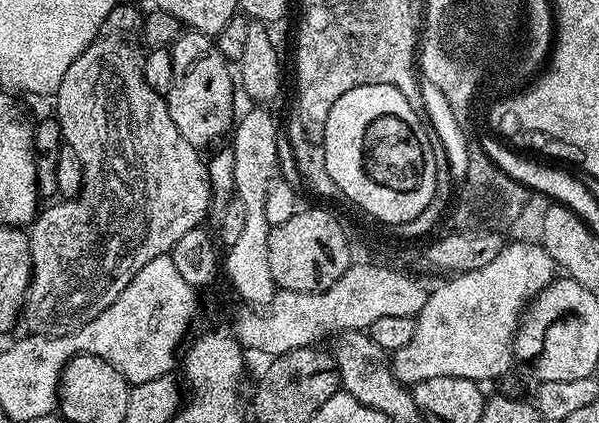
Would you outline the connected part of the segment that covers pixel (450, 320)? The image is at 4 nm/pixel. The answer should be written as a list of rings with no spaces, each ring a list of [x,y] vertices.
[[[508,242],[481,269],[452,274],[444,283],[430,288],[421,313],[415,316],[413,337],[407,345],[397,349],[389,359],[391,374],[404,385],[429,381],[429,377],[465,377],[476,381],[495,379],[513,367],[513,344],[519,320],[528,304],[556,278],[557,268],[549,253],[538,242]]]

